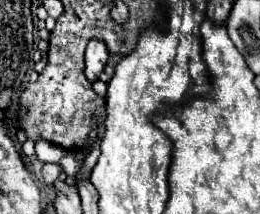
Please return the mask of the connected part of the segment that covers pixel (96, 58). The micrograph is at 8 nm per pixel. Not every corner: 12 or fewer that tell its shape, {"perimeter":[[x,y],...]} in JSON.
{"perimeter":[[102,41],[86,47],[86,77],[98,81],[108,61],[108,49]]}

